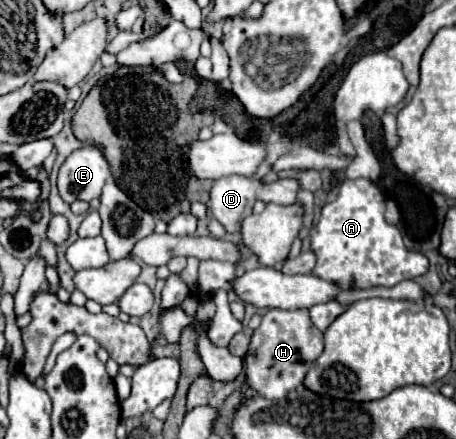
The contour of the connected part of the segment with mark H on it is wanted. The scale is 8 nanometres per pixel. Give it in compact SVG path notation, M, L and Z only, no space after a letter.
M268 309L258 329L252 331L250 347L246 353L246 379L248 385L266 399L282 399L288 391L302 385L310 365L324 349L322 333L312 325L308 309L284 311Z

